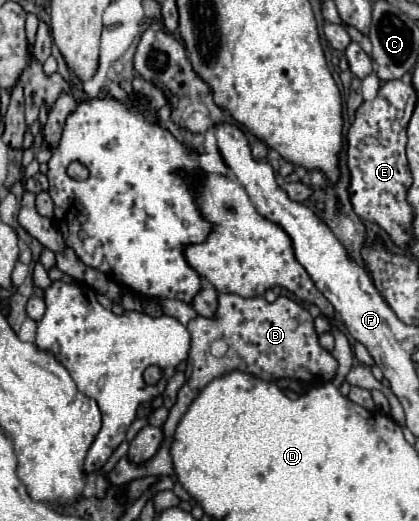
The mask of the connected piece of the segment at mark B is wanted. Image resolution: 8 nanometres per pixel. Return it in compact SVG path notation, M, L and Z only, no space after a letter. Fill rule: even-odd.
M218 294L216 316L212 320L198 316L190 320L188 326L190 326L192 348L186 364L186 384L180 388L178 400L172 406L170 416L162 428L166 434L166 440L162 448L156 452L156 456L142 466L130 464L128 458L120 458L118 464L108 474L104 474L112 486L122 486L142 476L170 476L174 472L174 466L170 460L170 442L172 442L170 434L176 430L180 418L184 416L192 400L198 396L198 392L218 376L238 368L246 374L258 376L268 382L276 382L280 378L294 378L310 386L322 386L330 382L336 374L338 362L332 358L330 352L326 352L318 344L318 334L314 332L314 322L308 310L304 310L302 306L298 306L296 302L284 296L280 296L274 304L268 304L264 298L242 298L238 294ZM218 338L228 342L228 352L222 358L214 358L210 354L210 344Z

